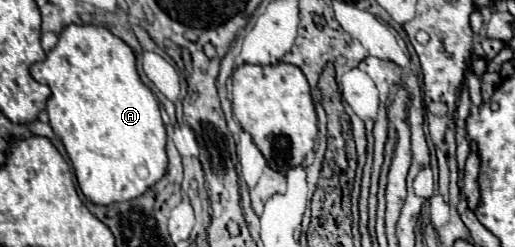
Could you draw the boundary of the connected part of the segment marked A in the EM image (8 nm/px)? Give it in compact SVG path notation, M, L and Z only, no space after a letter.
M75 23L67 25L59 33L59 43L47 53L47 57L31 65L31 75L35 81L45 83L51 89L51 97L47 99L49 125L61 137L73 163L79 187L89 201L97 205L129 201L139 197L139 193L149 189L165 175L165 125L161 121L157 97L141 81L133 49L107 27Z

